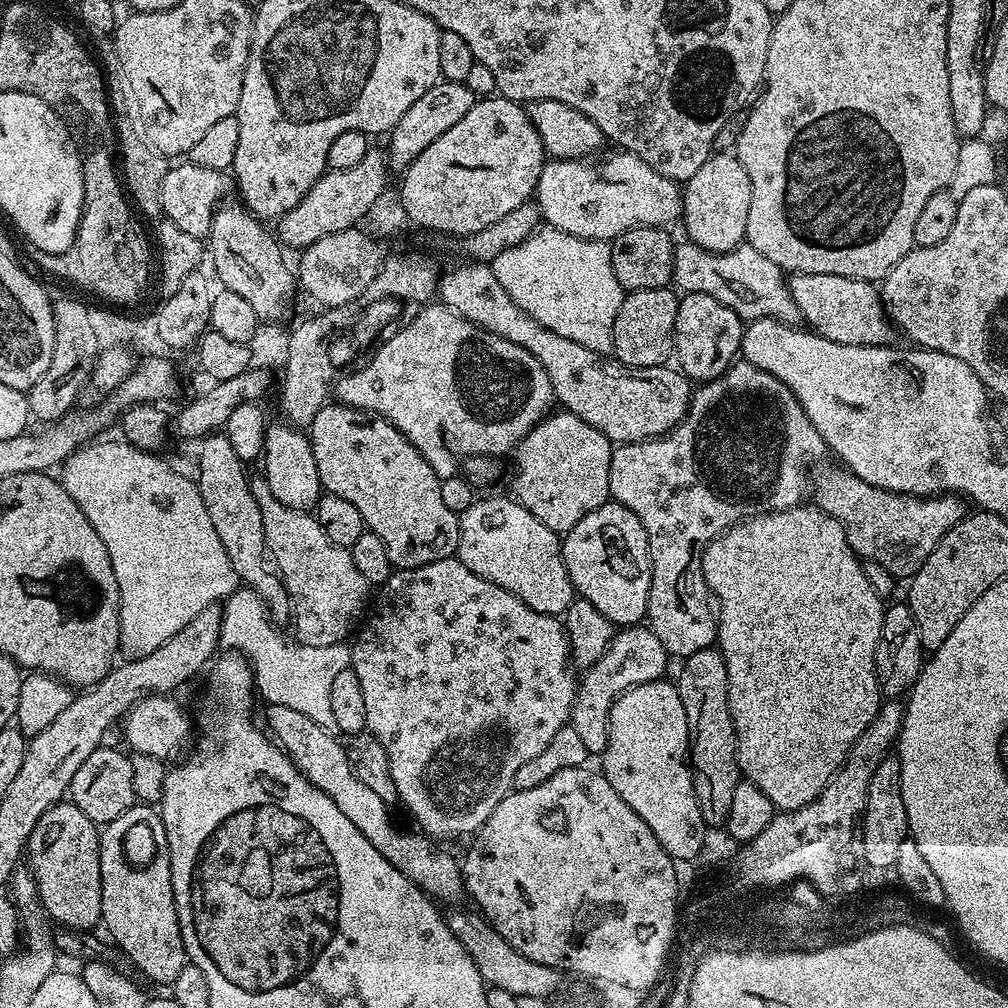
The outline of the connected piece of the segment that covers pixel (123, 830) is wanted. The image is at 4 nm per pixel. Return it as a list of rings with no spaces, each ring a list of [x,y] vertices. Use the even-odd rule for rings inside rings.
[[[133,806],[130,810],[126,810],[126,814],[114,818],[114,822],[103,825],[100,833],[100,865],[102,866],[102,914],[100,918],[103,927],[108,927],[108,932],[112,935],[111,943],[123,955],[124,952],[128,955],[129,962],[142,975],[149,976],[156,984],[172,985],[174,978],[178,978],[186,957],[172,889],[168,839],[159,811],[152,806]],[[144,824],[152,824],[152,861],[149,864],[144,864],[148,860],[148,852],[144,849],[148,844],[148,828]]]

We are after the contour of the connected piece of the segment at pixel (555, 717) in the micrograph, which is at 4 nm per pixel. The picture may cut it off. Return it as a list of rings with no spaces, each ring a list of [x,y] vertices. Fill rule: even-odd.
[[[459,558],[393,571],[379,592],[380,597],[377,600],[375,597],[374,600],[376,613],[363,621],[359,629],[360,637],[356,644],[351,645],[350,666],[358,678],[358,686],[362,686],[362,702],[366,702],[367,731],[374,738],[378,738],[378,742],[382,742],[382,750],[386,750],[388,769],[390,776],[394,778],[399,803],[404,803],[409,814],[420,823],[419,831],[440,842],[450,839],[451,836],[467,837],[476,833],[486,822],[486,818],[490,818],[494,806],[498,806],[498,802],[502,802],[502,798],[513,791],[514,774],[518,774],[519,768],[525,762],[530,762],[530,758],[542,754],[542,750],[550,746],[558,730],[565,728],[572,719],[572,703],[576,697],[578,676],[570,659],[568,633],[557,617],[530,610],[530,606],[526,606],[526,602],[519,600],[514,593],[502,590],[502,586],[494,586],[494,582],[486,582],[486,578],[474,574],[474,570],[470,570]]]

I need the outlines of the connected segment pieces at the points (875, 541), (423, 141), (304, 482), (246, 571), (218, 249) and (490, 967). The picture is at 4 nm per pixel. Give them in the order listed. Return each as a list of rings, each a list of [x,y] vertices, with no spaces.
[[[836,466],[833,472],[828,472],[825,476],[815,477],[814,488],[816,484],[816,500],[815,507],[825,512],[827,516],[832,516],[842,526],[842,530],[846,534],[846,542],[856,551],[856,555],[861,561],[869,560],[870,562],[878,562],[878,566],[886,566],[886,570],[890,570],[890,574],[897,578],[911,578],[922,566],[922,562],[926,562],[926,558],[930,554],[930,550],[934,550],[934,546],[938,546],[938,542],[945,534],[953,528],[956,523],[964,519],[966,515],[965,501],[961,497],[953,494],[945,494],[943,496],[907,496],[906,494],[898,494],[890,490],[882,490],[878,486],[870,486],[870,482],[862,482],[862,478],[858,478],[853,472],[845,470],[843,467]]]
[[[445,79],[426,90],[426,94],[422,94],[422,98],[418,98],[418,102],[414,102],[414,106],[410,106],[410,110],[406,110],[406,114],[402,114],[402,118],[392,127],[392,141],[389,142],[388,148],[386,147],[389,169],[396,174],[403,173],[404,169],[410,166],[410,162],[414,162],[414,158],[418,158],[418,154],[422,154],[434,139],[440,138],[462,119],[466,110],[470,110],[470,106],[474,106],[477,99],[478,97],[464,84]]]
[[[287,422],[269,423],[264,430],[262,473],[269,482],[270,493],[292,510],[311,513],[322,495],[318,466],[314,463],[312,441],[301,429]]]
[[[223,431],[203,437],[198,447],[200,449],[196,452],[196,464],[200,467],[200,473],[195,473],[194,479],[202,494],[202,502],[206,502],[206,514],[210,514],[210,522],[214,525],[214,530],[218,530],[218,538],[222,538],[222,546],[226,546],[226,554],[230,558],[230,566],[237,581],[253,588],[264,599],[268,615],[277,625],[287,625],[292,616],[292,604],[283,582],[270,563],[266,537],[263,534],[262,512],[250,492],[250,474],[248,470],[244,470],[245,461],[238,458],[234,446],[230,446],[230,438]]]
[[[224,202],[215,209],[209,228],[210,260],[216,267],[215,279],[223,287],[234,290],[245,302],[250,302],[254,314],[262,322],[280,320],[288,312],[288,299],[298,292],[298,280],[284,261],[277,237],[267,232],[265,225],[257,220],[247,208],[239,203]]]
[[[460,910],[449,911],[452,913],[447,913],[446,916],[450,930],[454,938],[462,942],[466,954],[470,954],[474,966],[478,966],[478,974],[482,974],[488,988],[506,990],[516,997],[525,996],[526,998],[538,998],[539,996],[552,998],[559,993],[556,991],[560,988],[562,976],[557,969],[542,966],[526,958],[526,954],[518,954],[518,950],[514,950],[514,946],[510,946],[510,942],[506,942],[506,938],[502,938],[502,934],[498,934],[498,930],[494,930],[494,926],[489,924],[479,911],[456,911]]]

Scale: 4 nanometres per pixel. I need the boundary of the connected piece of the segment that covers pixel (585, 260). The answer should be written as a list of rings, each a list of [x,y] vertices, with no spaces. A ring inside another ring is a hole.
[[[537,227],[518,246],[502,250],[490,262],[494,278],[502,282],[502,290],[510,294],[514,303],[526,314],[530,314],[544,328],[578,342],[601,354],[611,353],[614,342],[614,318],[618,318],[618,306],[622,306],[626,295],[623,286],[614,278],[612,245],[607,240],[583,240],[574,234],[566,234],[557,228]]]

